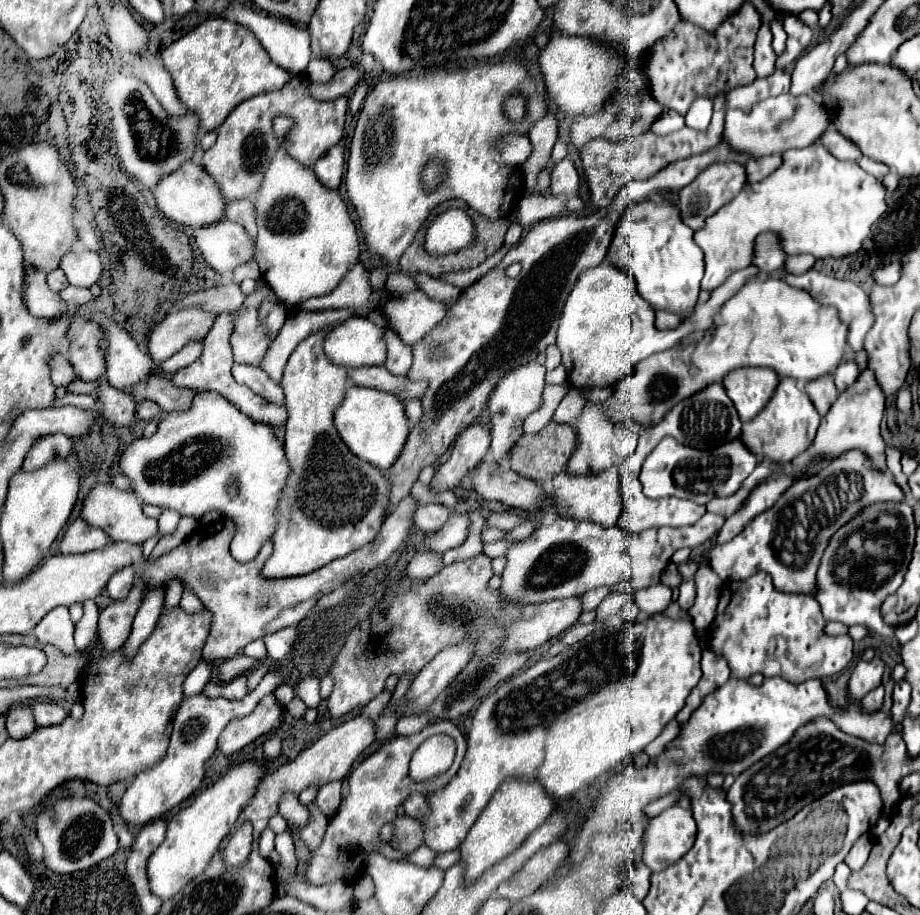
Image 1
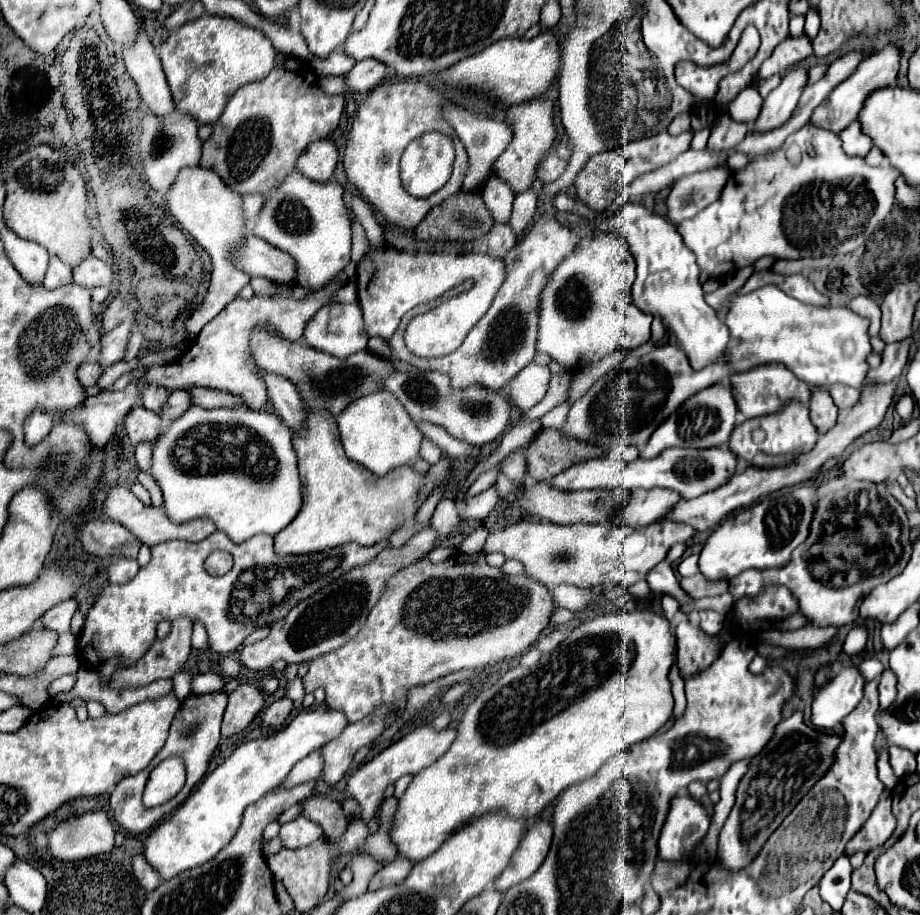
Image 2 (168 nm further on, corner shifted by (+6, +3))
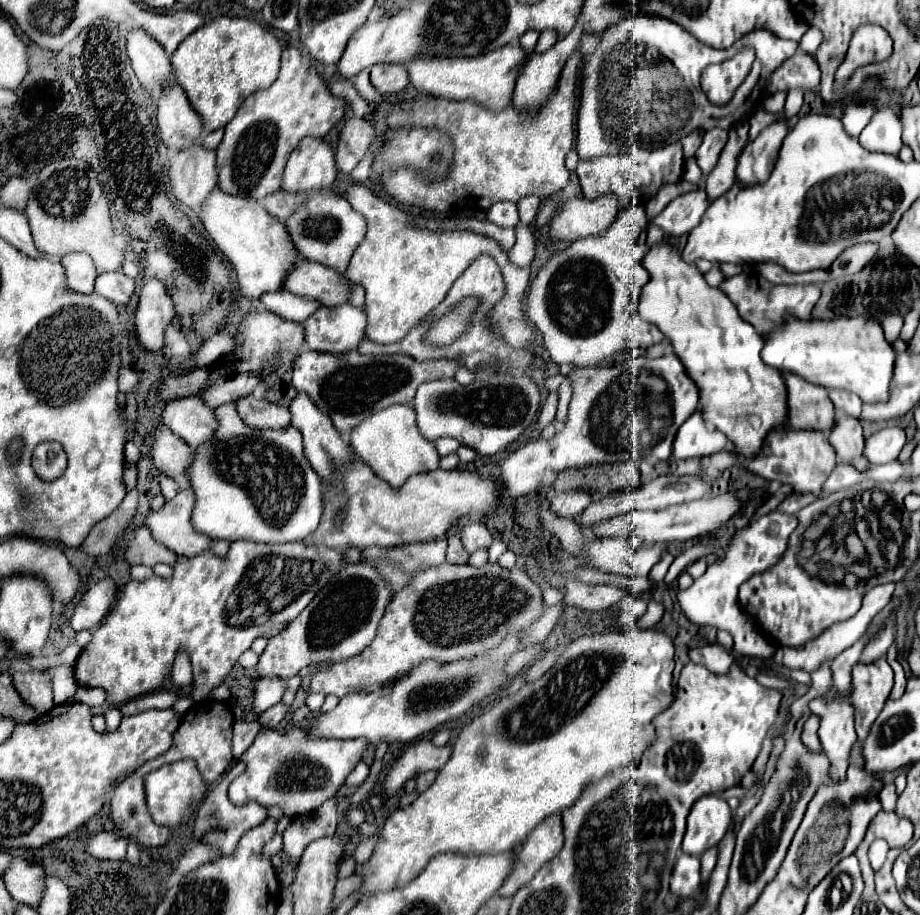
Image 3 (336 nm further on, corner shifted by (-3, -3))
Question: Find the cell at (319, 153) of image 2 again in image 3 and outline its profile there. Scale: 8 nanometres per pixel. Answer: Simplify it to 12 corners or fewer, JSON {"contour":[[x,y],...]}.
{"contour":[[305,137],[287,161],[283,189],[329,189],[337,165],[323,139]]}

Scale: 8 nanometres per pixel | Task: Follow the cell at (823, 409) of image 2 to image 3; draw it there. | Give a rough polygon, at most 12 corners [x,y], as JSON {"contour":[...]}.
{"contour":[[837,415],[829,433],[839,461],[867,469],[859,419]]}

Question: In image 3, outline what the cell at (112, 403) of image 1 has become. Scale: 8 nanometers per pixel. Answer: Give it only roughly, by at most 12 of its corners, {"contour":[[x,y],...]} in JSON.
{"contour":[[161,425],[151,459],[161,473],[181,479],[191,449]]}

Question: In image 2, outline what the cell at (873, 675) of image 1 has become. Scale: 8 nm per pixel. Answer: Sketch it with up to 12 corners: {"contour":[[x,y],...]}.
{"contour":[[844,667],[814,697],[810,723],[836,731],[860,703],[864,679]]}

